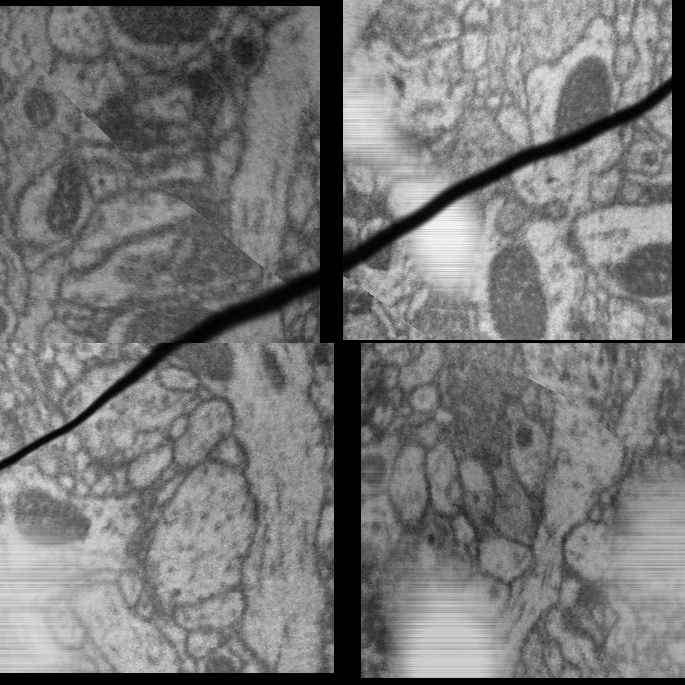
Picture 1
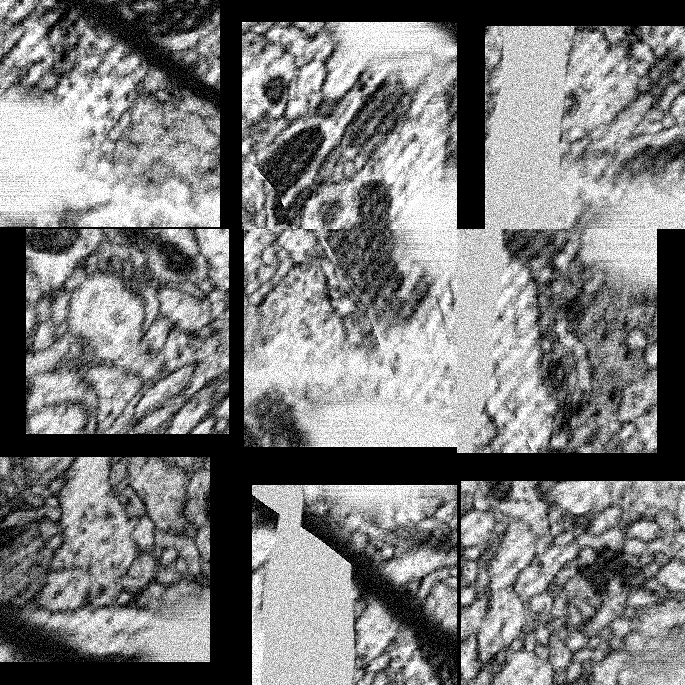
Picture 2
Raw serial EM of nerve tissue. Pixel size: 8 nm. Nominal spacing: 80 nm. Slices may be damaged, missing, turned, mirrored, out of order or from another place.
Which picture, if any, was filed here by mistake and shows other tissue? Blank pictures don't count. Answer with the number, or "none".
none

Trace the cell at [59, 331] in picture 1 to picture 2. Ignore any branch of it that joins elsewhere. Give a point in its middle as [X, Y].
[301, 244]

